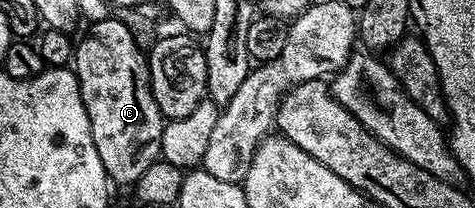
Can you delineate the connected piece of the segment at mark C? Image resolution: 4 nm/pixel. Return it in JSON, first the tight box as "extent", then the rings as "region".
{"extent":[72,17,164,187],"region":[[[105,17],[103,21],[95,21],[87,28],[90,30],[87,31],[86,38],[80,43],[78,41],[73,50],[72,68],[78,76],[80,95],[88,111],[92,143],[96,143],[96,152],[100,154],[100,163],[104,163],[107,177],[115,186],[132,187],[138,182],[140,175],[144,175],[144,171],[148,171],[148,167],[159,160],[164,118],[152,95],[147,54],[136,47],[129,24],[125,20],[117,21],[116,17]]]}

